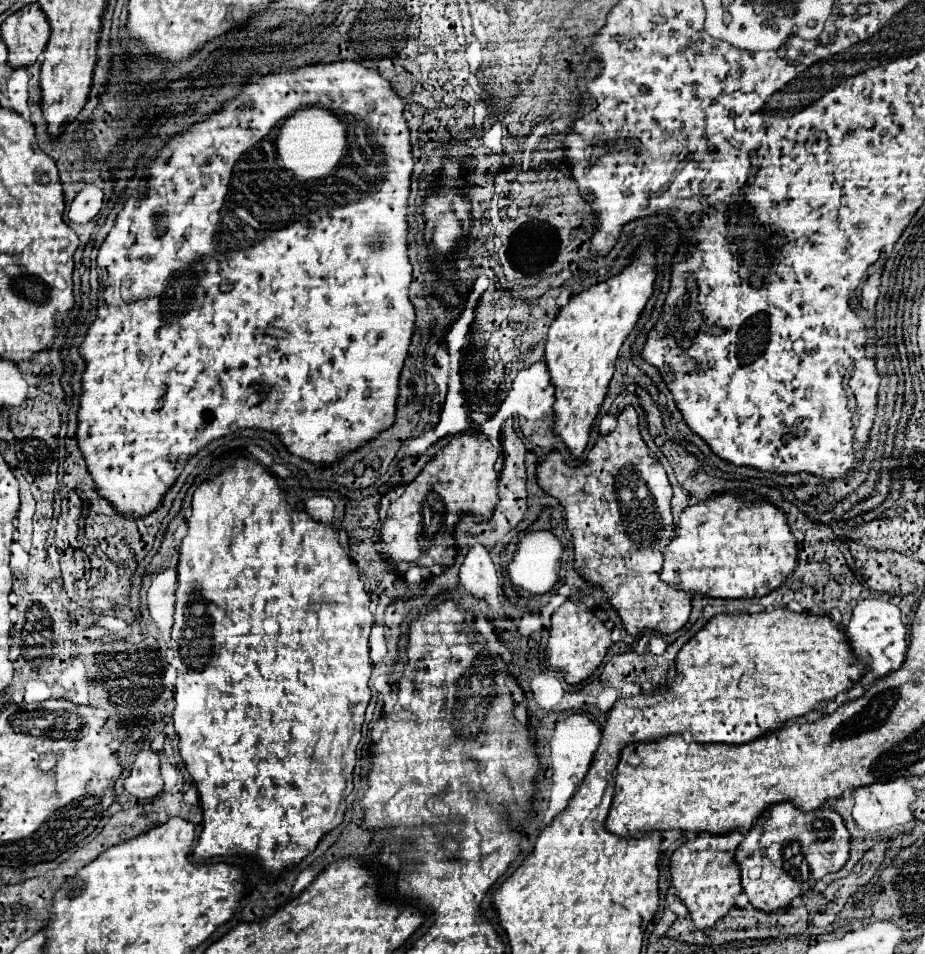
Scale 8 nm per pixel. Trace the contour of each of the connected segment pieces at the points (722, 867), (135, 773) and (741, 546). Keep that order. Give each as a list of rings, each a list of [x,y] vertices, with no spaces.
[[[733,832],[725,836],[699,834],[679,846],[671,856],[671,882],[677,890],[677,898],[687,906],[691,920],[697,928],[709,928],[721,920],[733,906],[735,898],[743,892],[739,866],[735,862],[735,850],[741,844],[743,834]]]
[[[141,750],[123,788],[137,798],[155,798],[161,794],[163,778],[159,772],[159,754],[153,750]]]
[[[715,496],[715,498],[709,498],[705,502],[699,502],[697,506],[689,506],[681,518],[679,518],[679,524],[677,524],[677,538],[671,540],[669,544],[669,550],[665,554],[665,564],[663,564],[663,572],[661,572],[661,580],[677,590],[683,590],[683,592],[689,592],[689,594],[701,594],[701,596],[709,596],[709,598],[761,598],[769,592],[773,592],[775,588],[779,588],[785,578],[789,574],[793,574],[795,570],[795,560],[797,560],[797,544],[795,544],[795,538],[787,526],[787,518],[783,512],[777,512],[777,508],[773,508],[773,504],[761,504],[761,508],[745,508],[745,504],[741,504],[741,500],[733,500],[731,496]]]

